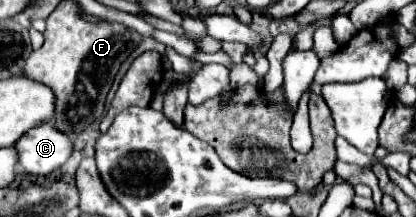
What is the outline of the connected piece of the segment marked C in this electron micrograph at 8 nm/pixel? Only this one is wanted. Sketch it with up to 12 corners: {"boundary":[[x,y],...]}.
{"boundary":[[41,124],[17,142],[19,166],[29,174],[59,170],[73,140]]}

